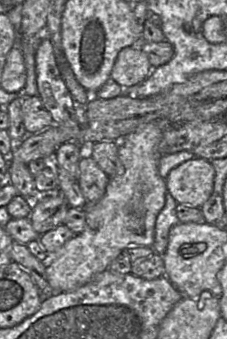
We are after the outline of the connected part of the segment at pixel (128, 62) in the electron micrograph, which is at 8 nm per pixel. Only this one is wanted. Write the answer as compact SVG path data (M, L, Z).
M140 45L123 48L117 55L110 77L122 87L144 81L153 67Z

